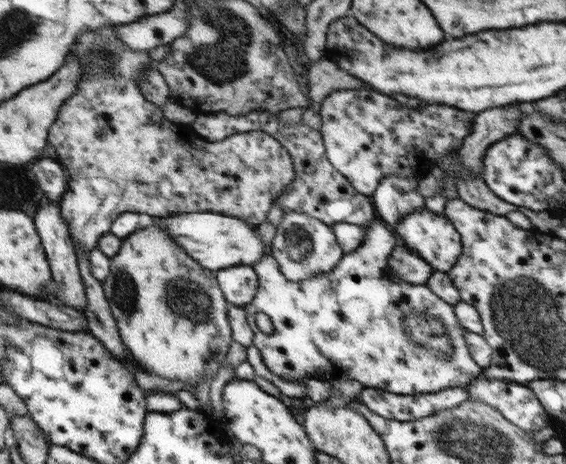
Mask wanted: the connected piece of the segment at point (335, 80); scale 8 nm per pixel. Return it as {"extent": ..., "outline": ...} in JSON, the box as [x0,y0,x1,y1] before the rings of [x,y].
{"extent":[307,57,371,109],"outline":[[[322,57],[310,64],[307,77],[310,103],[315,109],[320,102],[334,90],[371,89],[362,80],[345,73],[338,65]]]}

